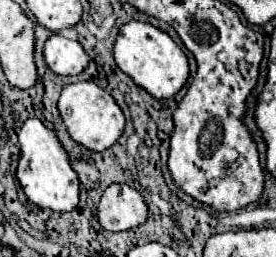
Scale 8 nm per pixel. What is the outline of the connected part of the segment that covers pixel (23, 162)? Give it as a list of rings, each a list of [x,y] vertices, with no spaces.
[[[26,119],[18,129],[20,141],[20,157],[16,167],[16,177],[22,185],[22,191],[30,203],[40,209],[52,209],[54,213],[72,211],[78,205],[80,181],[74,169],[70,167],[68,155],[62,143],[56,139],[54,131],[44,127],[40,119]]]

